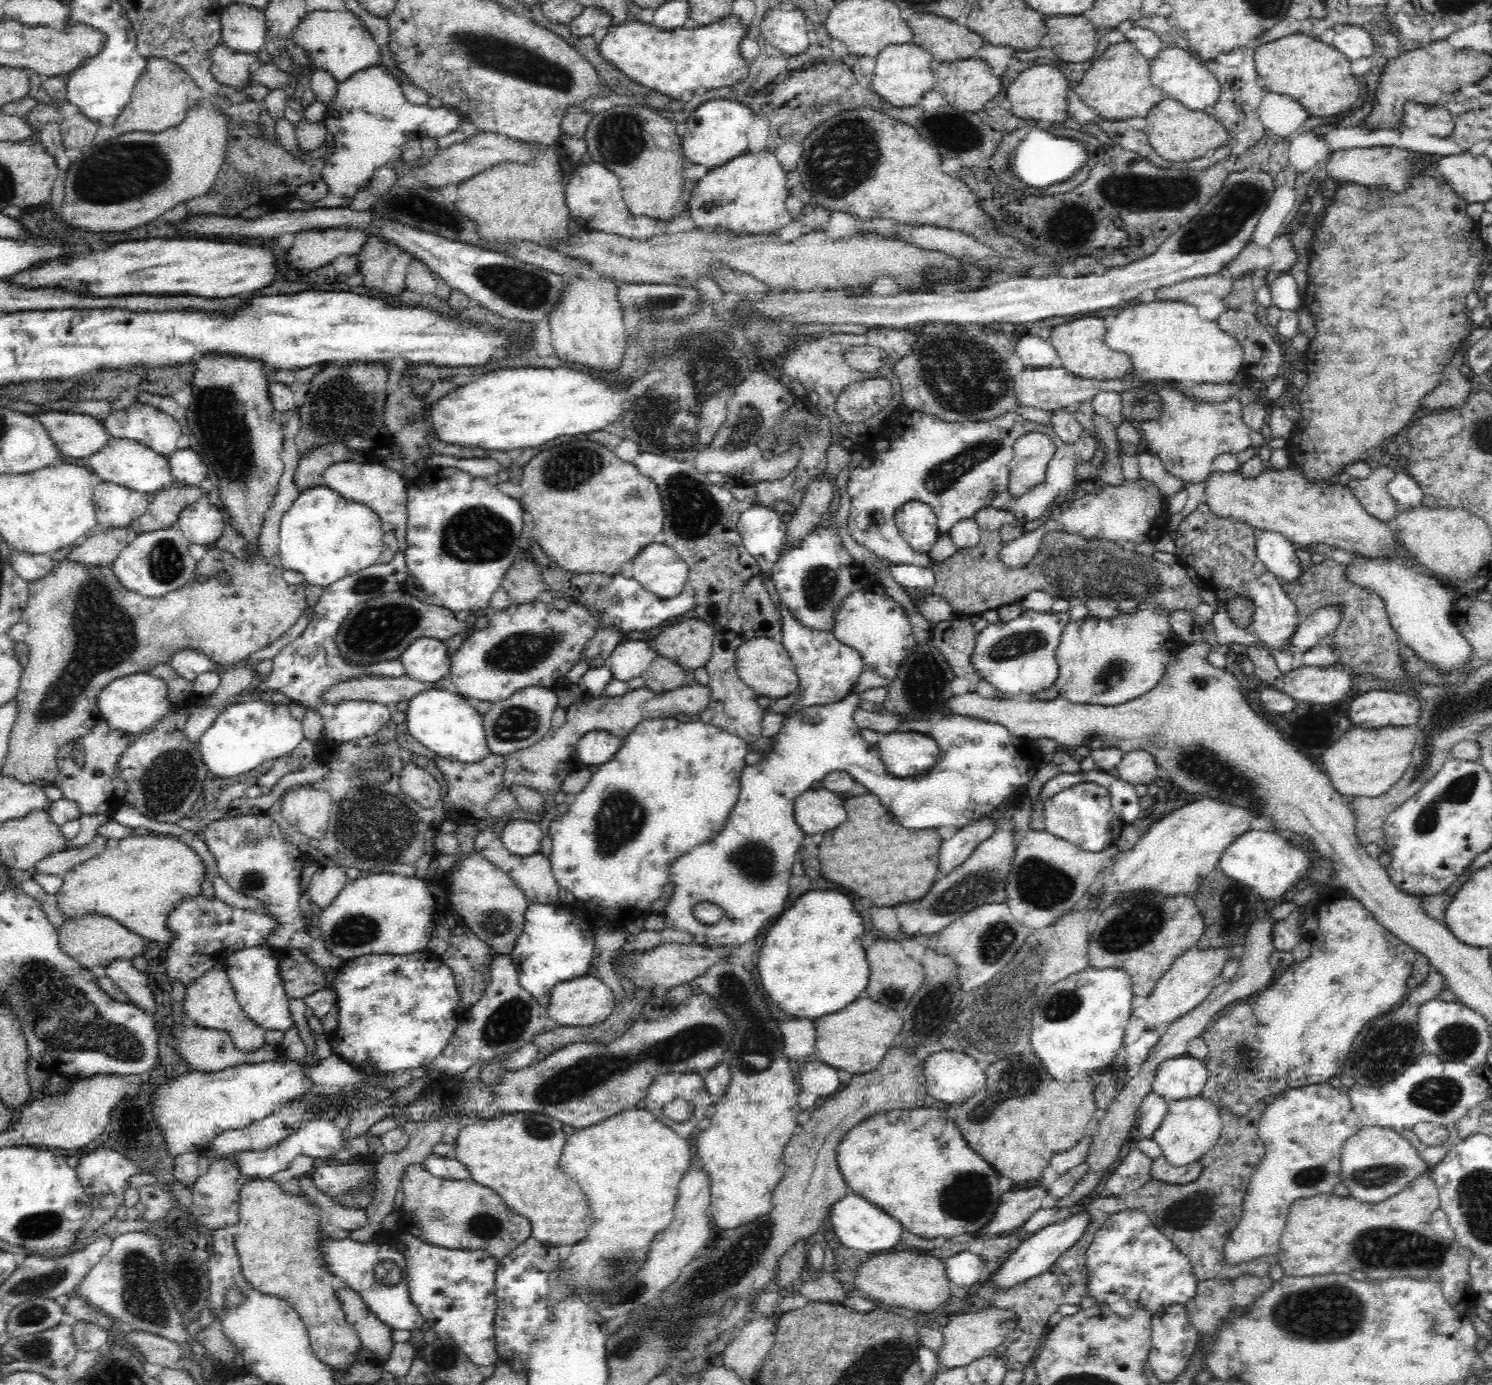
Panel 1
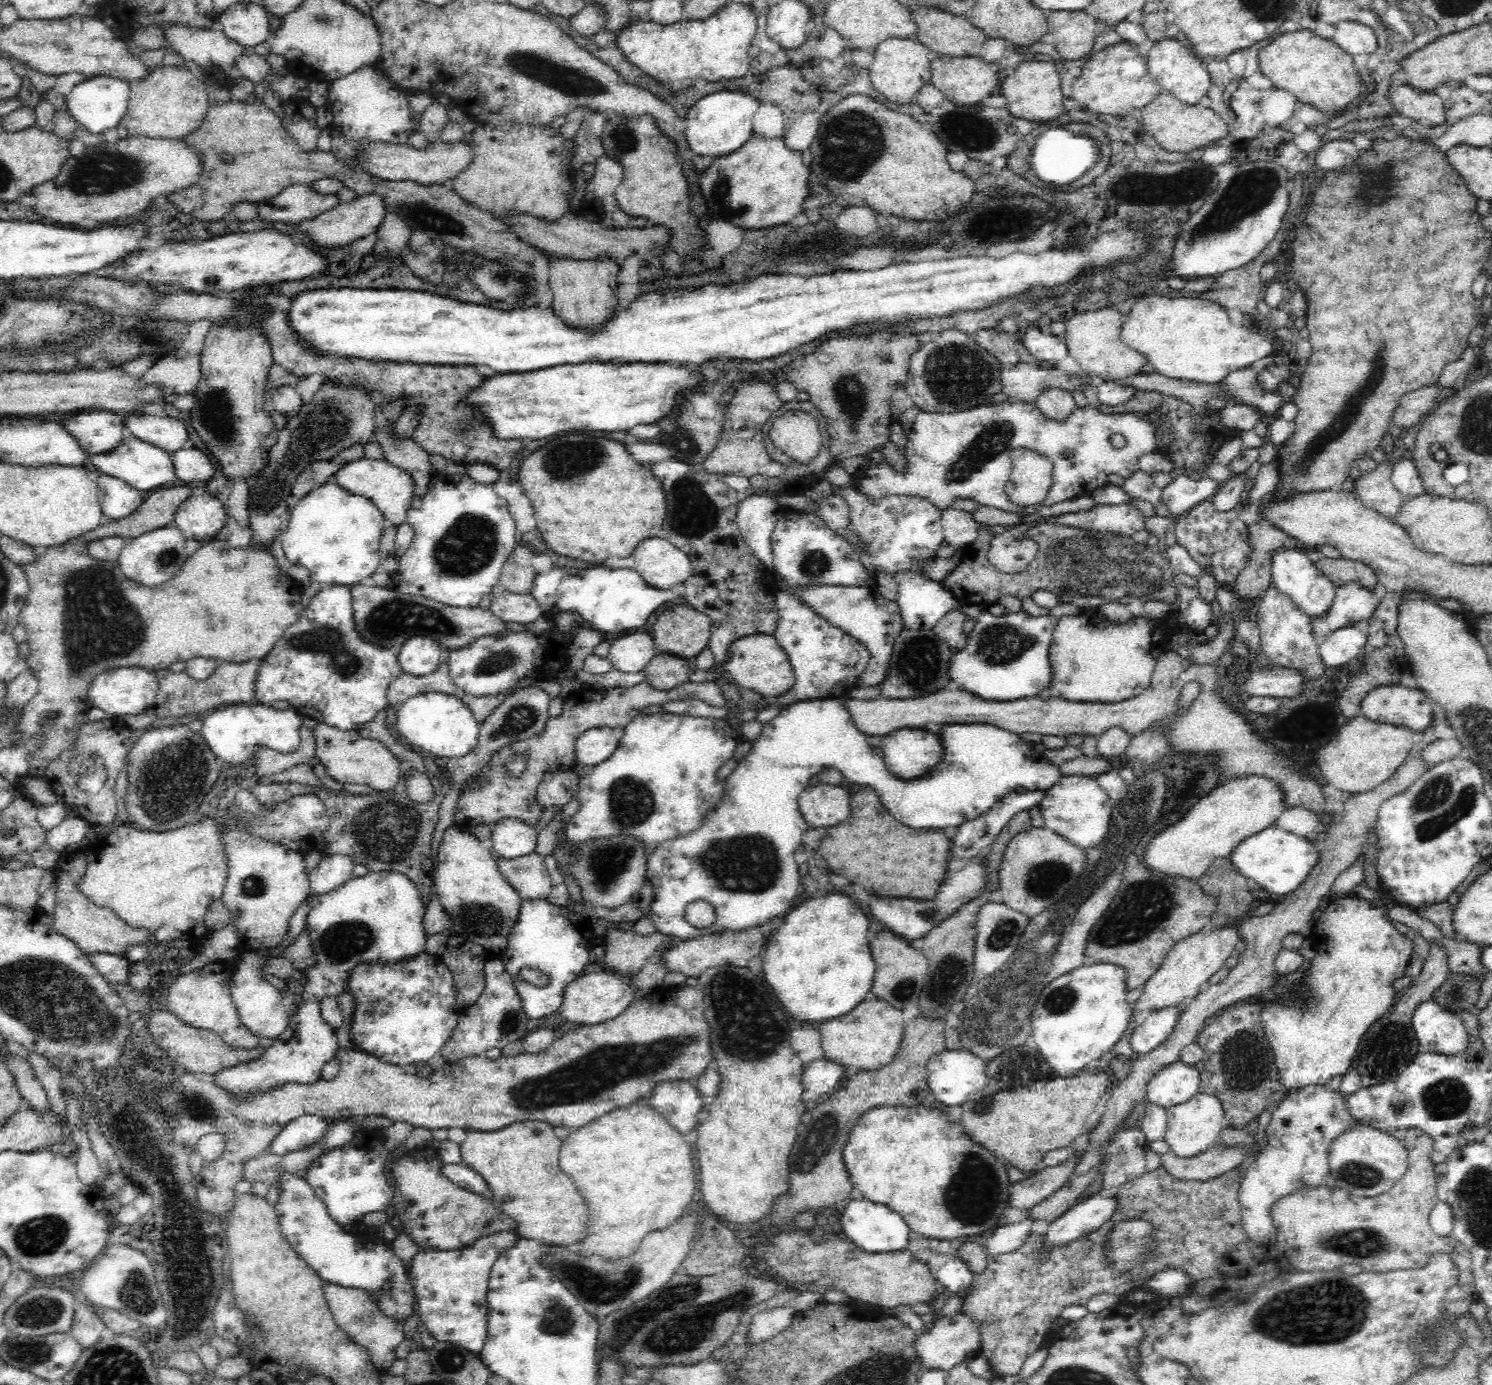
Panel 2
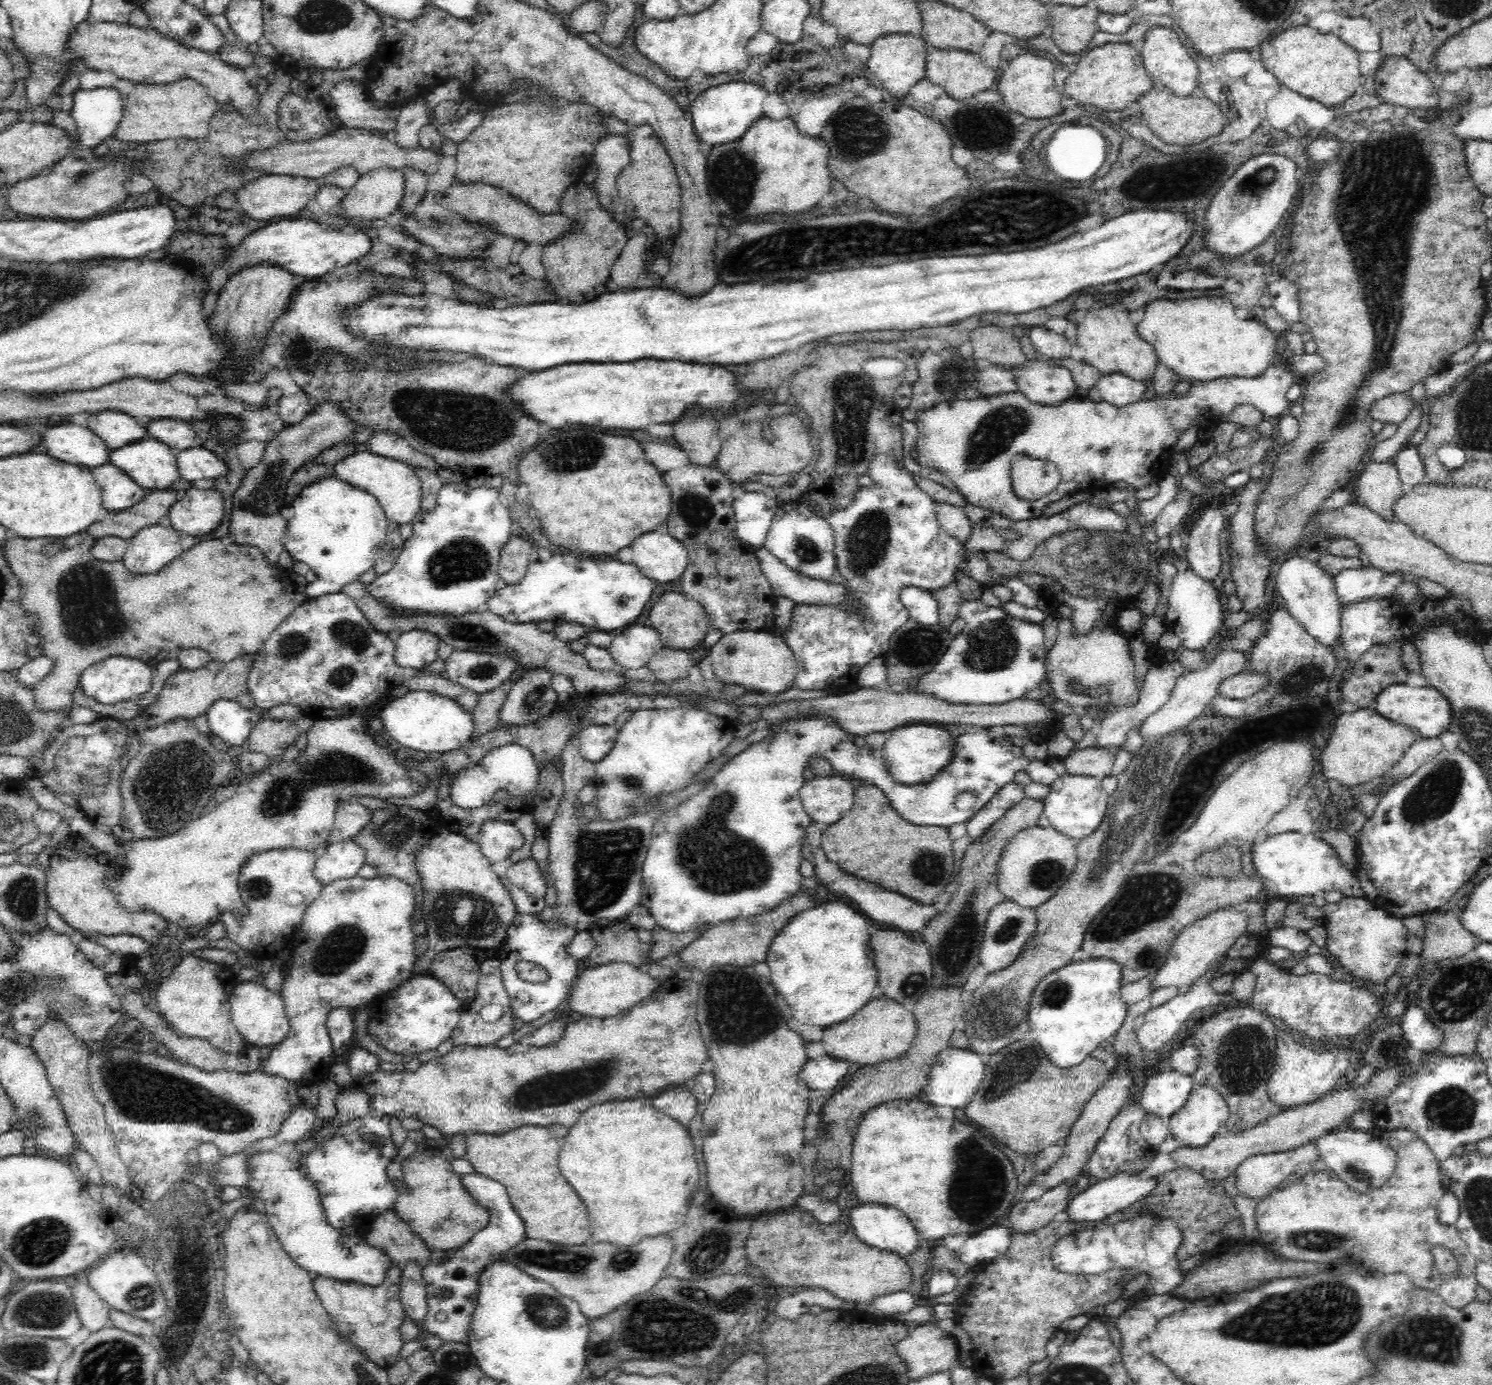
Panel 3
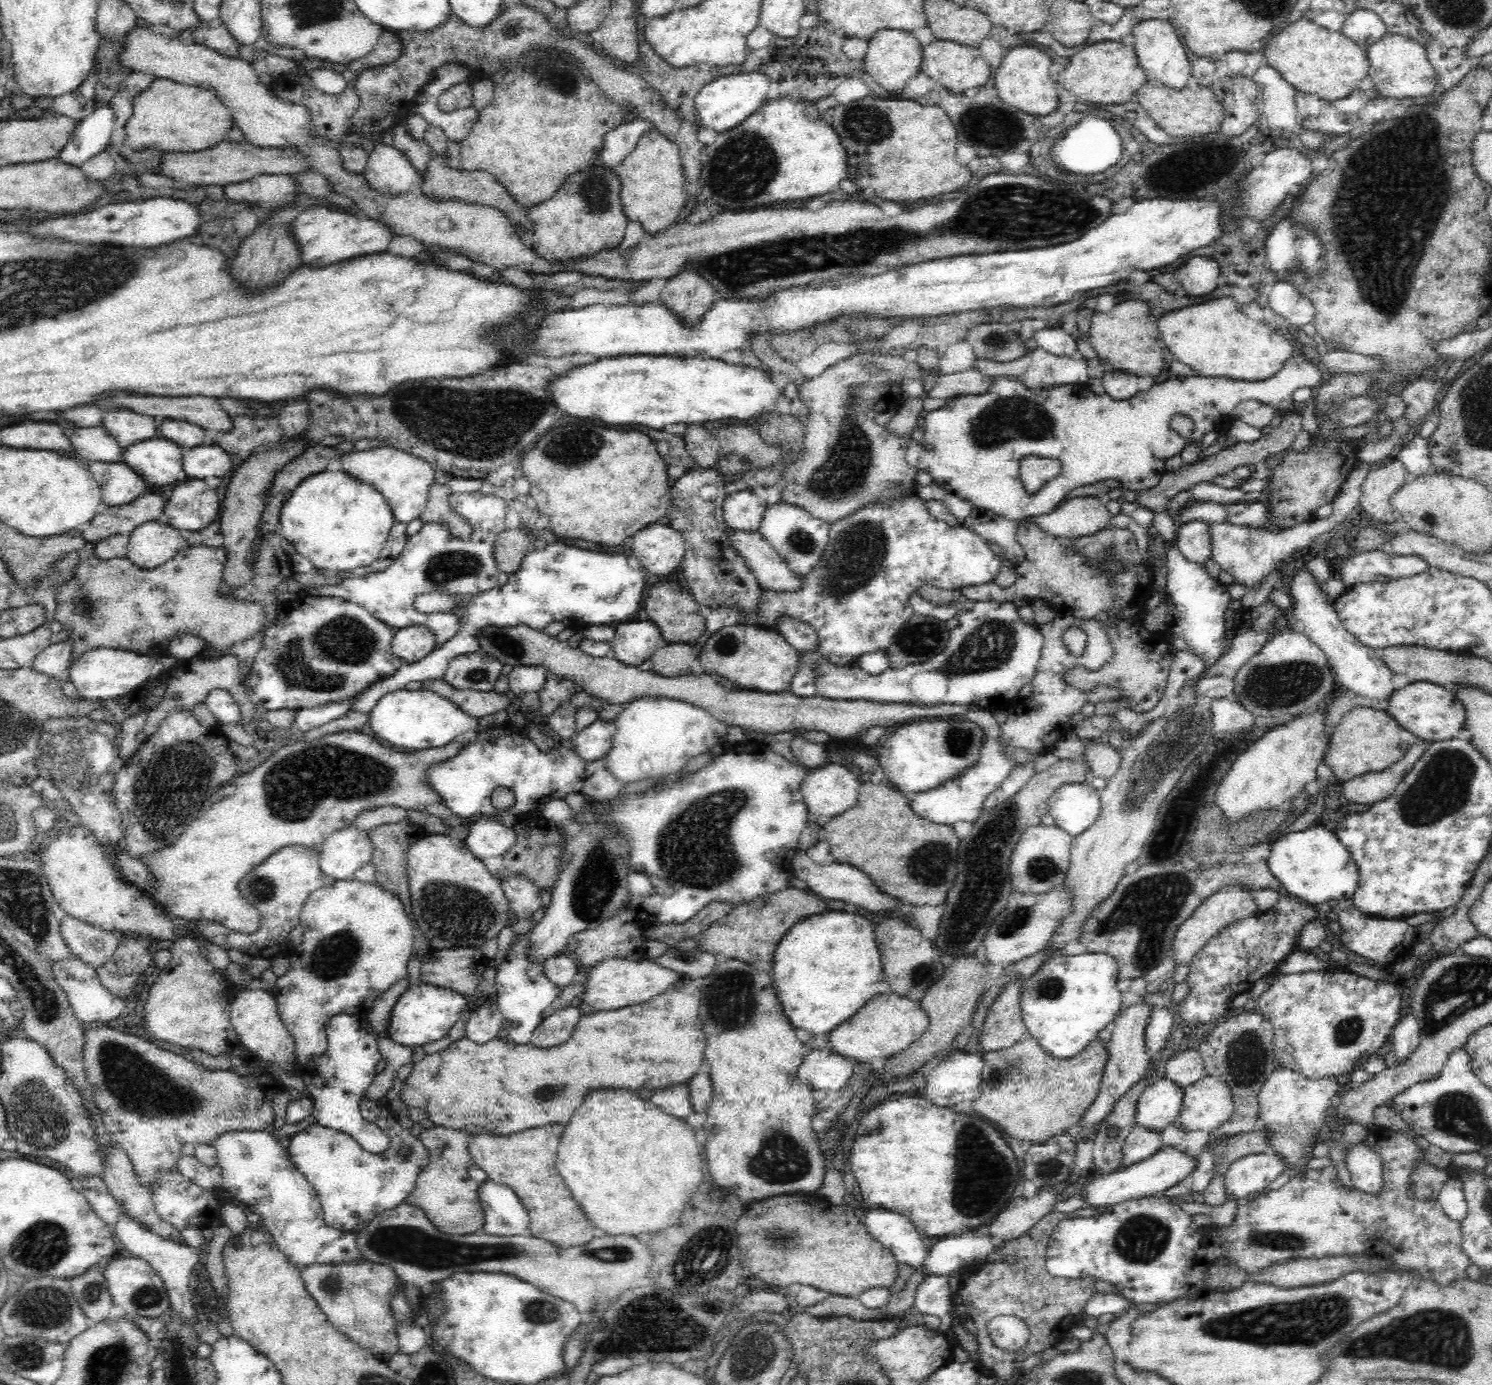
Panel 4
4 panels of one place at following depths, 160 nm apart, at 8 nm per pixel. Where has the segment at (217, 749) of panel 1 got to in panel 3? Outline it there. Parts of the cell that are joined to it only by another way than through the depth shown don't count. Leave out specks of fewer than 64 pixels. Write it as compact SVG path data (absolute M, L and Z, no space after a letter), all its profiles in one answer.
M230 699L214 702L206 714L209 736L213 741L222 741L228 749L242 747L254 726L266 718L268 715L264 711L246 709L242 703Z

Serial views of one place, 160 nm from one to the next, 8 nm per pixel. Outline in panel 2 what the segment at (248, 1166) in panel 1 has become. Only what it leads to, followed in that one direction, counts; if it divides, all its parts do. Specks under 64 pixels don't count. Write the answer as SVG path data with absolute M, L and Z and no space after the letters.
M302 1115L289 1122L273 1138L268 1153L276 1156L319 1145L328 1132L330 1122L318 1115Z

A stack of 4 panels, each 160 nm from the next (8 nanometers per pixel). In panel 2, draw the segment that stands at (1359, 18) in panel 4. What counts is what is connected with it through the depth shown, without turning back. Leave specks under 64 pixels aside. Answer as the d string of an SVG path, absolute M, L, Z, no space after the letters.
M1356 20L1338 21L1333 41L1350 56L1372 54L1377 49L1374 31Z

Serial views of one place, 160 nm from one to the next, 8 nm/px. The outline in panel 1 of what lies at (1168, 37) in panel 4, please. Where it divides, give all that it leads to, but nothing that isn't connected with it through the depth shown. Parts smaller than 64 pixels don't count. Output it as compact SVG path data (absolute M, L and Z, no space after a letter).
M1165 47L1149 63L1151 82L1155 87L1181 102L1193 111L1204 111L1208 106L1214 106L1218 100L1221 86L1218 79L1203 65L1192 52L1181 47Z

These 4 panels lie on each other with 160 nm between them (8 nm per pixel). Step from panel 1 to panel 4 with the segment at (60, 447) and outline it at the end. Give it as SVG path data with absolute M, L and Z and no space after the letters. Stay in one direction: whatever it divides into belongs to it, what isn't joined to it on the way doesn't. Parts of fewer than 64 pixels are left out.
M114 410L104 413L102 427L116 439L122 448L156 436L156 422L150 416L140 416L130 410Z

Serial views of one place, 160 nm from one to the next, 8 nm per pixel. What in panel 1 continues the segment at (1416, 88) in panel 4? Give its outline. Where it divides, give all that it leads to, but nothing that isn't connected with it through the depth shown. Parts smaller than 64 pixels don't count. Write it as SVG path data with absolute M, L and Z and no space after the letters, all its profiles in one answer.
M1408 101L1403 106L1402 124L1408 128L1424 129L1435 137L1448 137L1455 129L1453 116L1445 105L1418 105Z

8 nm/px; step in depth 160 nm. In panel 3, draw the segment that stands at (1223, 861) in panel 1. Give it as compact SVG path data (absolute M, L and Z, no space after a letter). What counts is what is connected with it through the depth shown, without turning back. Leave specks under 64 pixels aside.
M1281 833L1266 836L1262 842L1254 842L1250 848L1251 862L1276 896L1312 896L1340 888L1344 897L1365 898L1358 877L1339 867L1339 861L1328 853L1328 845L1321 838L1296 833Z

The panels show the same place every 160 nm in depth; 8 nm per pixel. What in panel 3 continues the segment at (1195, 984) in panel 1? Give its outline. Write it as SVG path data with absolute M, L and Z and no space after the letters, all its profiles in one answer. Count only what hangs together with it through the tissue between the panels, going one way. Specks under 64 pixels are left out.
M1216 909L1213 913L1202 917L1187 927L1175 938L1166 962L1157 970L1156 975L1150 980L1151 992L1160 988L1182 988L1192 986L1194 982L1205 975L1227 950L1246 931L1247 914L1244 911L1232 911L1232 909Z

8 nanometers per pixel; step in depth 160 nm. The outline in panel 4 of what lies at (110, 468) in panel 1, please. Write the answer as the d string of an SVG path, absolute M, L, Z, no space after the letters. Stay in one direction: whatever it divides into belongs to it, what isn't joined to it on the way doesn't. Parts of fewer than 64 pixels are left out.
M152 438L124 448L122 462L132 467L152 490L154 486L188 479L182 471L183 451L170 440Z

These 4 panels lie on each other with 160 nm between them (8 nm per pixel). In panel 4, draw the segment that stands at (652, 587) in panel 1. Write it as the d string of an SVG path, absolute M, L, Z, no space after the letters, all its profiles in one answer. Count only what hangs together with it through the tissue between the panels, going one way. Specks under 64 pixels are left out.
M660 522L639 530L628 543L641 568L656 576L678 572L686 548L684 536Z

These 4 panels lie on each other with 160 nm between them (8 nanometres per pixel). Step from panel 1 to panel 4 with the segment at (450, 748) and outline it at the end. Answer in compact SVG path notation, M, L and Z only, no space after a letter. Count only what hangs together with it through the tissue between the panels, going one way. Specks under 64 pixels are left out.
M419 690L390 691L383 695L370 712L370 728L388 744L404 746L410 750L428 750L448 746L450 742L471 735L478 729L478 722L456 707L450 700L436 692Z

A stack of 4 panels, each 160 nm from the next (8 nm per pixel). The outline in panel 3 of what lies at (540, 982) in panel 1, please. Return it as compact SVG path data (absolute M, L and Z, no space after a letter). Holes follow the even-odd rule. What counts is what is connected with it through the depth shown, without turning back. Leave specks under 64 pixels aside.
M517 912L512 926L507 930L504 944L496 951L503 985L511 1000L511 1010L515 1018L520 1018L522 1022L532 1022L556 1010L563 1000L568 999L575 978L580 973L578 960L567 953L567 948L577 935L577 930L571 926L564 926L559 921L540 919L539 913ZM518 962L531 962L542 966L549 974L548 980L544 983L522 981L514 970Z

